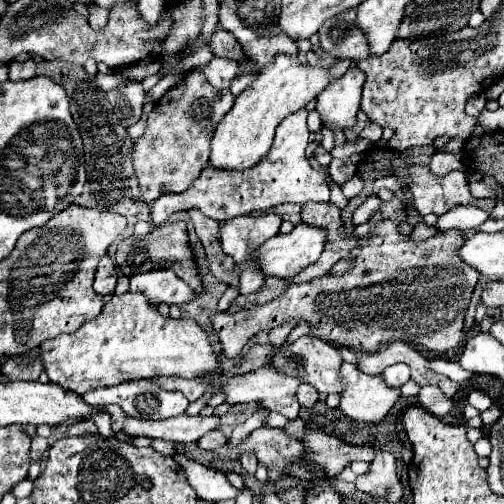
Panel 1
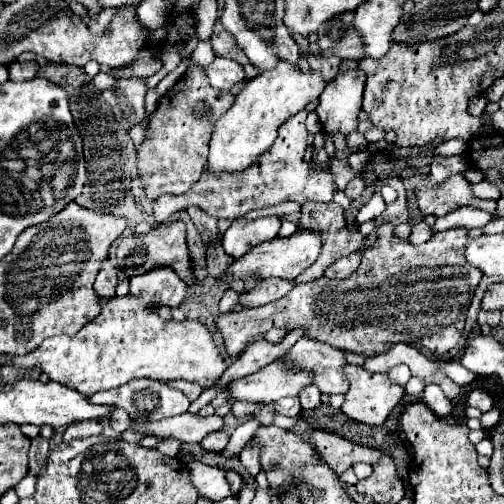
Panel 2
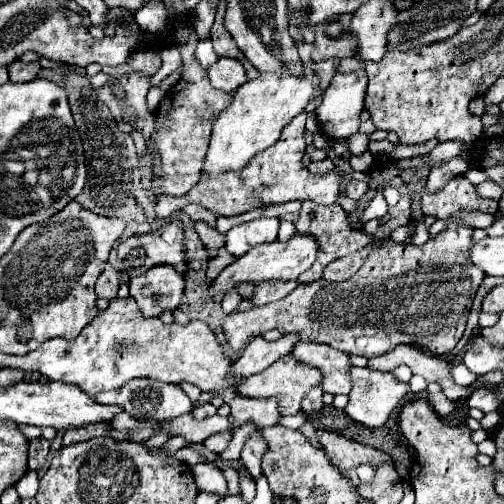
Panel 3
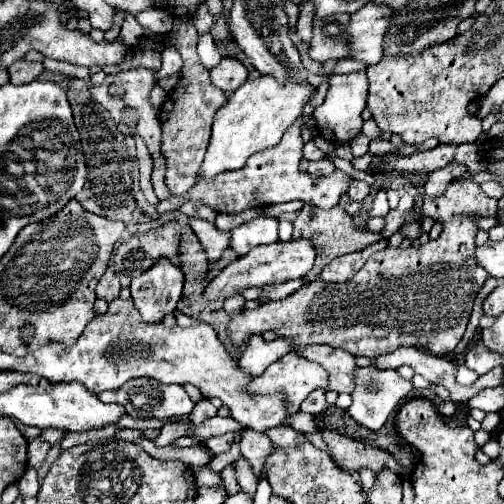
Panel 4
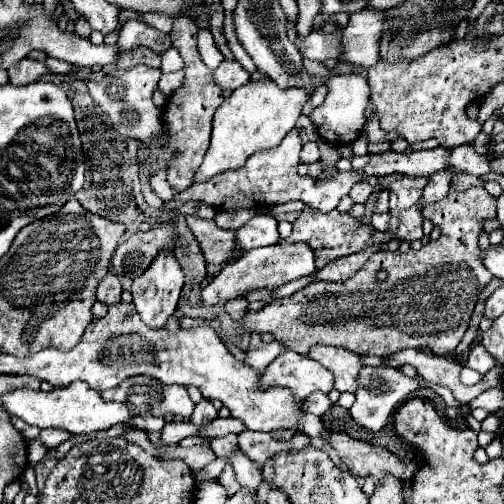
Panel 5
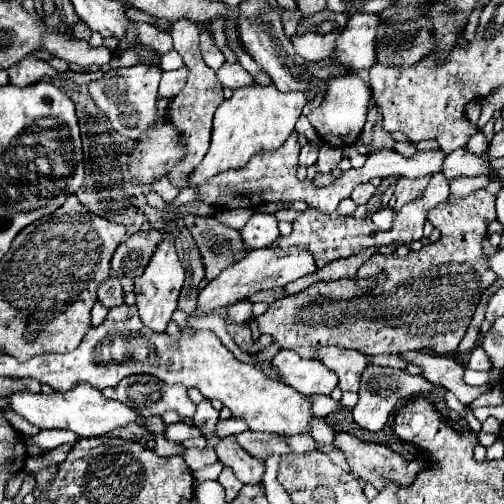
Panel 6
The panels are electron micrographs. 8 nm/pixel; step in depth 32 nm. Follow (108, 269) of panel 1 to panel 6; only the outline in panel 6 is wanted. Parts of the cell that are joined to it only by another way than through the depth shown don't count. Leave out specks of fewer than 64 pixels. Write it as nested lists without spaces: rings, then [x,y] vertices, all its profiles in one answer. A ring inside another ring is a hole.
[[[114,276],[106,278],[106,280],[100,284],[100,288],[98,288],[98,300],[100,300],[106,308],[124,304],[122,296],[124,296],[124,290],[122,290],[118,278],[114,278]]]

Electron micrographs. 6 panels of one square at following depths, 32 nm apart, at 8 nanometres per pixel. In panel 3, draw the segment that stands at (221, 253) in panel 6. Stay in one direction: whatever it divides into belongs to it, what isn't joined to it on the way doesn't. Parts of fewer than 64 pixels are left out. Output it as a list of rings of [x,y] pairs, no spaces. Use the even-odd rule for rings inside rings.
[[[196,222],[196,232],[200,234],[200,240],[204,242],[204,246],[208,248],[210,256],[216,256],[218,254],[218,248],[224,246],[224,234],[220,234],[218,230],[212,230],[208,228],[204,222]]]

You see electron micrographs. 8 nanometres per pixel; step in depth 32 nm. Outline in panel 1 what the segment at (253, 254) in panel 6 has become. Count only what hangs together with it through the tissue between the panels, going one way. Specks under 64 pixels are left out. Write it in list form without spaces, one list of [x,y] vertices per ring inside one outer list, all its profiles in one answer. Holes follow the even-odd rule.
[[[298,224],[290,234],[276,234],[264,242],[256,256],[266,276],[292,278],[298,270],[314,264],[324,252],[328,232],[320,226]]]

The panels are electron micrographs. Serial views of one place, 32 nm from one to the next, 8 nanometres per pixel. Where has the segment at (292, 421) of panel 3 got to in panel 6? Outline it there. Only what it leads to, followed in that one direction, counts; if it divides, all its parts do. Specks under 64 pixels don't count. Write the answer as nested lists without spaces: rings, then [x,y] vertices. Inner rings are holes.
[[[313,417],[310,421],[309,434],[323,445],[332,445],[337,432],[331,426],[328,426],[324,418]]]

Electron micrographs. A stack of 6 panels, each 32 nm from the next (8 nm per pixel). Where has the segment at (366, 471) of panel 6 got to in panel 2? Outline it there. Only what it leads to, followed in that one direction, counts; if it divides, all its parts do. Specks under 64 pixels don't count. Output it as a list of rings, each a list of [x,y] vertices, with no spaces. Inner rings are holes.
[[[322,430],[312,432],[310,444],[312,444],[312,448],[316,448],[316,452],[320,452],[320,456],[324,456],[324,460],[328,460],[328,466],[336,474],[342,474],[354,462],[374,464],[382,454],[376,448],[352,444],[352,442],[336,436],[336,434],[328,434]]]

